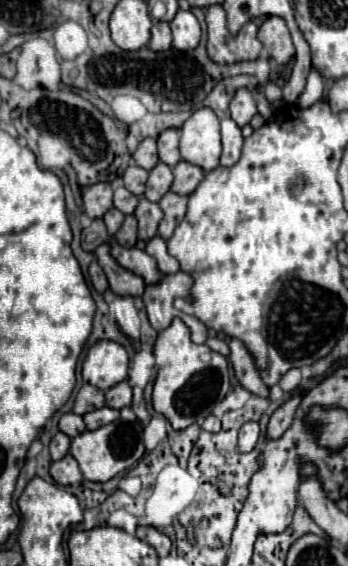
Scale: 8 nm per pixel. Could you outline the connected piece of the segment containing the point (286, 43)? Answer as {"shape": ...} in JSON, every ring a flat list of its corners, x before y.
{"shape":[[269,16,259,26,259,40,263,42,269,56,275,58,275,62,279,64,287,64,295,56,291,34,287,30,287,24,279,16]]}

